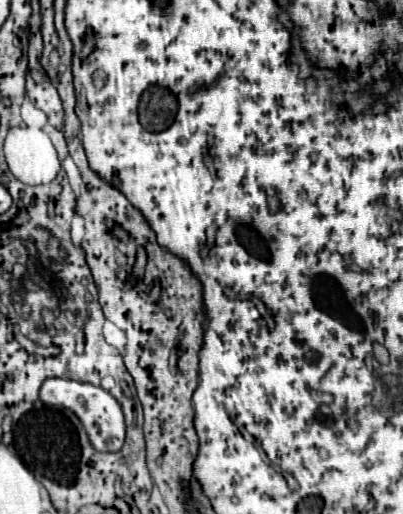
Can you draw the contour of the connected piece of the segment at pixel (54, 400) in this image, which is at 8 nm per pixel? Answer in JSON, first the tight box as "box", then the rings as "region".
{"box":[39,378,125,452],"region":[[[49,378],[43,382],[39,390],[39,398],[49,406],[63,406],[73,410],[81,424],[85,426],[89,434],[89,442],[97,452],[119,452],[125,440],[125,420],[123,410],[119,402],[105,392],[103,388],[97,388],[93,384],[81,384],[81,382],[67,382],[63,378]]]}

